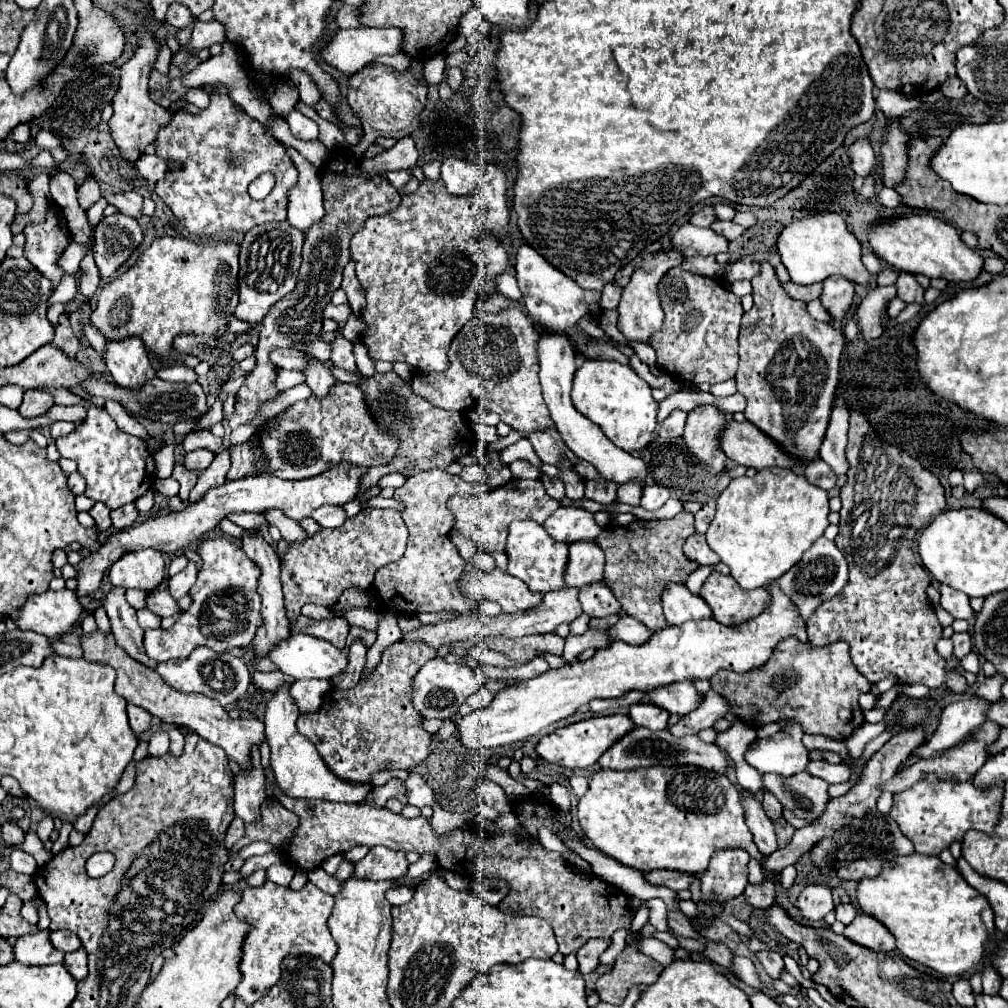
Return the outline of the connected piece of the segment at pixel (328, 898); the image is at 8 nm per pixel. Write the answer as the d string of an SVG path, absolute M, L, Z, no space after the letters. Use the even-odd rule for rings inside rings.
M269 881L261 887L247 887L235 907L235 915L251 925L241 947L241 983L237 985L235 995L247 1005L253 1005L279 981L281 961L285 955L317 955L325 963L331 963L337 951L327 927L333 905L335 897L321 891L313 883L307 883L301 891L291 891L289 887Z

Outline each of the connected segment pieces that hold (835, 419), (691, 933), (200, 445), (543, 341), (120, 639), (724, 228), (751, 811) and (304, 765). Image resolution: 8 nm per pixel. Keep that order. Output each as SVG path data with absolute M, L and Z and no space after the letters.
M837 399L835 409L829 419L829 427L825 433L825 439L819 449L819 457L837 473L837 475L847 475L849 463L845 457L845 445L847 445L847 423L849 411L843 403L843 399Z
M669 911L669 927L687 939L705 939L681 911Z
M193 431L193 433L189 433L187 437L185 437L185 441L183 441L183 447L185 447L185 451L195 451L195 449L209 449L209 451L219 451L219 447L221 447L221 439L219 437L215 437L211 431Z
M539 335L537 357L539 357L539 367L541 367L539 377L541 377L541 387L543 387L545 403L549 405L551 419L557 425L557 429L561 431L561 435L563 435L565 443L569 445L569 449L575 451L581 459L585 459L591 465L595 465L605 479L609 479L609 481L613 481L617 485L627 483L631 479L643 481L645 473L647 473L645 461L641 457L635 457L635 455L615 447L593 421L585 419L585 415L581 415L573 407L573 401L569 399L571 385L573 385L573 373L577 369L575 367L573 343L569 343L569 339L565 339L565 335Z
M111 587L111 591L103 597L103 607L111 619L111 631L117 639L117 645L123 647L135 661L157 667L155 661L149 661L145 647L143 647L143 629L137 623L137 611L125 601L125 589L123 587Z
M715 221L713 225L711 225L711 229L717 233L717 235L721 235L721 237L725 237L727 241L733 241L733 239L737 239L745 229L743 227L739 227L739 225L735 225L733 221Z
M741 789L739 793L741 799L741 807L745 811L745 823L753 833L753 839L759 847L761 853L769 855L777 849L777 841L775 841L775 827L771 823L771 819L767 817L767 813L761 807L761 801L755 797L753 791L749 789Z
M285 683L281 685L271 701L267 703L265 709L265 733L267 733L267 743L271 747L271 769L275 773L277 785L283 795L298 799L304 798L309 800L327 800L339 803L363 803L365 795L373 789L371 785L355 785L355 783L345 783L337 779L323 763L321 755L309 743L309 739L301 737L297 731L297 717L299 717L299 707L295 699L289 693L291 685Z

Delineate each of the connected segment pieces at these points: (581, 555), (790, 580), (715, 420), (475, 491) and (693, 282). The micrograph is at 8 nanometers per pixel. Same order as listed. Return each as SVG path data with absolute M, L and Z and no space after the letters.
M581 541L569 545L569 563L565 569L567 587L583 587L603 579L605 555L595 541Z
M819 537L813 543L813 547L809 551L805 551L801 561L795 567L791 567L785 575L781 575L781 579L777 579L775 583L781 587L781 591L785 595L789 595L791 603L795 603L795 607L799 609L803 623L807 623L809 617L813 615L813 611L817 609L817 605L821 605L825 599L833 599L833 595L839 595L839 591L845 587L847 581L849 581L847 561L845 561L843 553L837 549L837 545L833 541Z
M699 405L687 415L683 431L685 445L711 473L719 473L725 467L725 455L717 447L717 435L721 435L725 421L725 415L713 405Z
M431 469L417 473L407 479L407 483L399 489L395 489L393 499L405 505L403 509L403 521L409 529L409 541L405 555L381 567L375 575L375 589L381 597L381 607L353 607L335 611L335 607L329 607L329 611L339 617L345 617L351 625L365 627L369 631L377 631L381 613L399 613L399 615L417 615L421 611L459 611L467 613L473 609L473 601L465 599L457 587L459 575L465 569L465 561L459 555L457 547L449 539L451 527L453 527L453 515L447 511L447 501L453 495L479 495L485 493L483 485L469 485L461 477L451 475L441 469Z
M679 267L669 269L665 273L661 283L657 285L657 293L661 299L661 307L665 311L665 345L653 347L657 351L657 365L665 369L669 375L673 375L677 381L685 381L693 385L701 385L701 383L713 385L735 377L737 361L739 361L737 337L743 317L741 299L731 291L727 291L719 281L683 271Z

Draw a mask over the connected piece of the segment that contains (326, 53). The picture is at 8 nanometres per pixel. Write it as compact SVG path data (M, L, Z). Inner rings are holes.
M397 27L341 29L321 51L323 59L343 73L357 73L379 55L397 53L403 53L403 31Z

